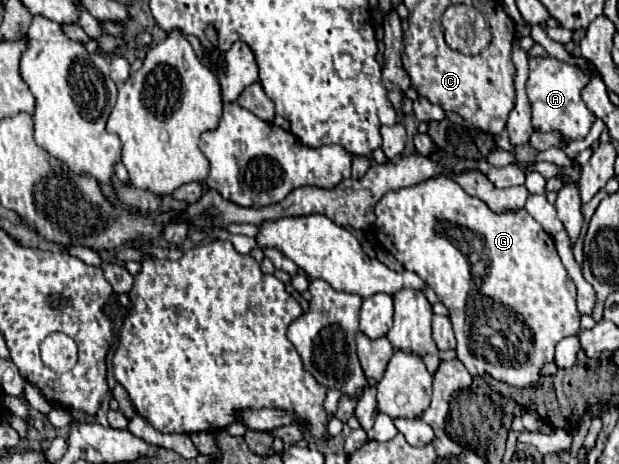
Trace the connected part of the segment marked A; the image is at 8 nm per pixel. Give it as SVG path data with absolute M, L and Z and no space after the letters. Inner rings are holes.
M529 57L529 79L527 79L527 97L533 109L533 127L539 133L557 131L565 139L585 139L595 115L587 109L581 99L583 85L589 77L575 65L563 63L555 57Z

